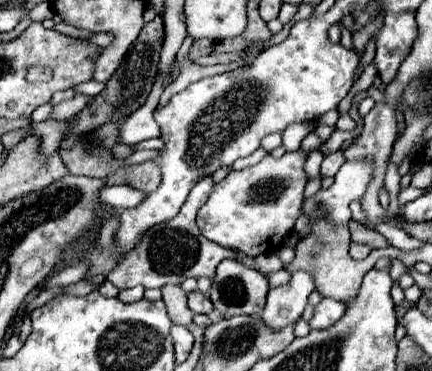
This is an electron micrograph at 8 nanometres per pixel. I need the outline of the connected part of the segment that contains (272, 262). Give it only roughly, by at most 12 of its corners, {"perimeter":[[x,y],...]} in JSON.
{"perimeter":[[272,253],[256,255],[254,263],[266,277],[282,267]]}

